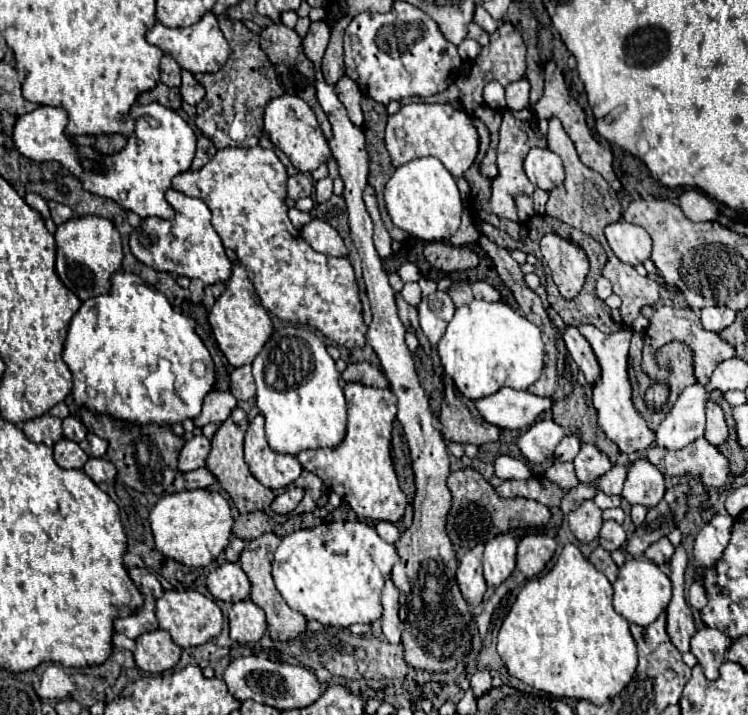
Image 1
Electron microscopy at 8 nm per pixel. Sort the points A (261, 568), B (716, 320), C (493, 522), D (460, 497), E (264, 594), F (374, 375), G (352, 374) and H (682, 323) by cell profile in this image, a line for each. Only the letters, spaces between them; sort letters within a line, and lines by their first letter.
A E
B
C D
F G
H

